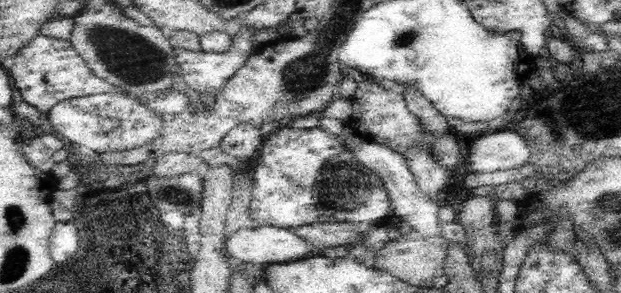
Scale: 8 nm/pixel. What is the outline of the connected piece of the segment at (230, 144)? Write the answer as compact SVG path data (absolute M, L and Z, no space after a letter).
M239 121L222 138L220 145L225 151L245 162L259 150L264 137L261 126L253 121Z

